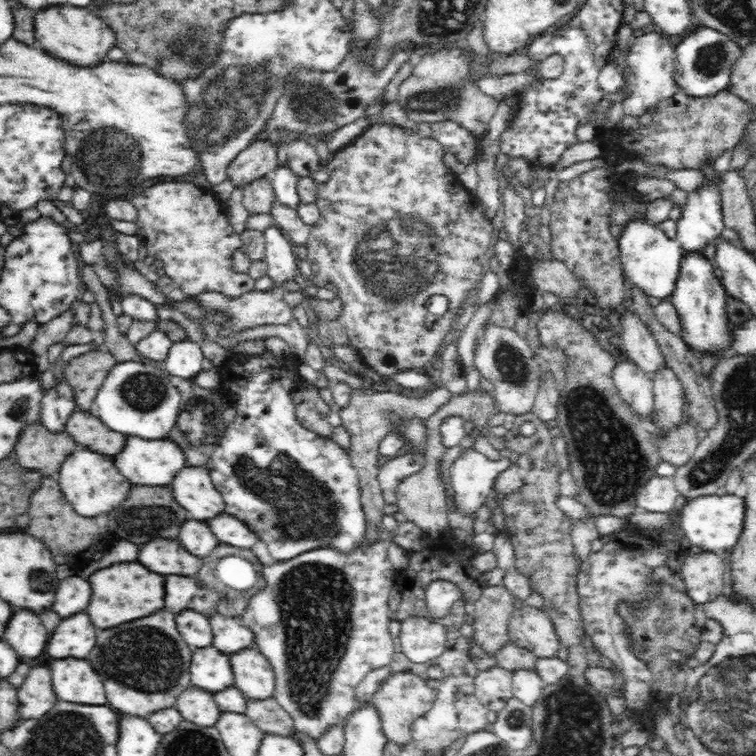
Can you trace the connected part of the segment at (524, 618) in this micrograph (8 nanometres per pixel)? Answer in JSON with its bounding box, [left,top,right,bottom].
[510,606,560,658]

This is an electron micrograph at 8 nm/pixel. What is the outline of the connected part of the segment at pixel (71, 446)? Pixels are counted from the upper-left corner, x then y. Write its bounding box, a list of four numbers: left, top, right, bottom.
[15,422,76,478]

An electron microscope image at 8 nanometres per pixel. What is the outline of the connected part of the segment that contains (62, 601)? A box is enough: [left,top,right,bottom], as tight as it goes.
[54,576,92,616]

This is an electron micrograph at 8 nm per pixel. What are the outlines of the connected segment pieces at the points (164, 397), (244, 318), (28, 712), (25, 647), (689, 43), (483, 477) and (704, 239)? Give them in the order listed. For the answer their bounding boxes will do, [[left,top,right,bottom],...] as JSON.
[[92,363,182,440],[196,284,292,332],[18,666,59,720],[4,610,50,658],[675,25,743,97],[452,446,505,513],[673,188,724,257]]

